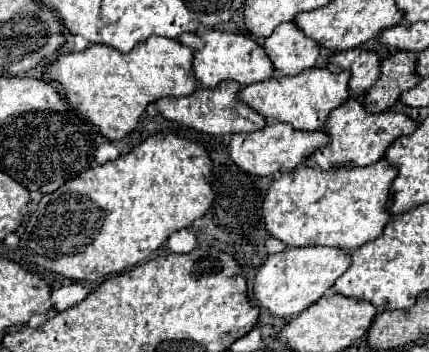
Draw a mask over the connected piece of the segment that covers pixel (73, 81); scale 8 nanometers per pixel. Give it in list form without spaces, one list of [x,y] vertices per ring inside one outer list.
[[[152,36],[128,54],[100,44],[92,44],[86,52],[64,54],[50,68],[50,74],[64,88],[66,102],[74,112],[96,124],[108,140],[122,140],[136,128],[148,104],[164,96],[188,96],[196,90],[192,56],[194,50],[182,42]]]

